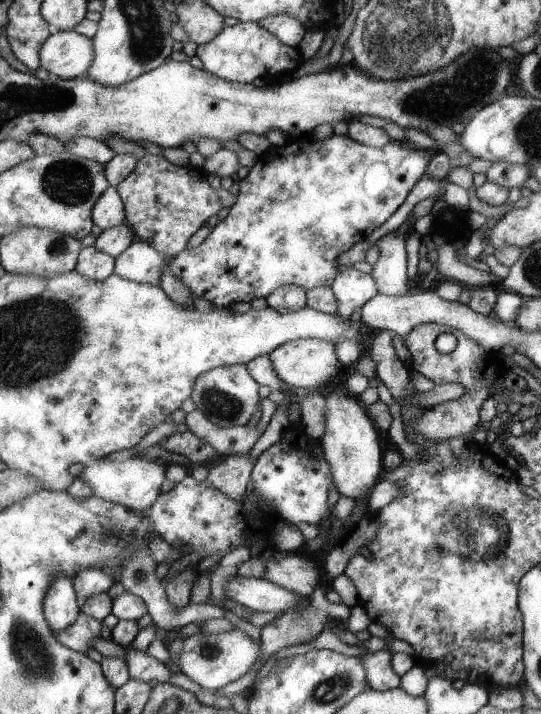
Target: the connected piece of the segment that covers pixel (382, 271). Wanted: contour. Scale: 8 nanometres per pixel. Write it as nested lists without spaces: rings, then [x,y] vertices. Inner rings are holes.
[[[395,232],[386,233],[377,240],[379,259],[373,264],[371,276],[378,284],[378,292],[385,295],[402,296],[408,293],[406,271],[406,236]]]

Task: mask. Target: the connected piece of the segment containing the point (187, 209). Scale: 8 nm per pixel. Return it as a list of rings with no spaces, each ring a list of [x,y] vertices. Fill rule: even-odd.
[[[146,154],[137,160],[134,170],[118,184],[119,195],[123,197],[126,208],[126,223],[135,231],[136,238],[153,246],[164,258],[176,256],[186,250],[190,236],[222,208],[232,207],[237,201],[237,196],[225,189],[214,190],[210,182],[204,178],[204,170],[188,164],[174,166],[162,155]]]

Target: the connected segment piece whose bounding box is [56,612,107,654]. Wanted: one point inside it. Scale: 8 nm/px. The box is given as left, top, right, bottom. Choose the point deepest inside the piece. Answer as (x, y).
(81, 636)

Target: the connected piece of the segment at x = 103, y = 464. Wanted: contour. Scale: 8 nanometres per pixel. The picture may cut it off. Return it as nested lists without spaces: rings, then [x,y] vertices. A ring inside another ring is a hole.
[[[137,455],[124,461],[98,459],[83,468],[80,475],[91,486],[94,496],[124,505],[133,511],[147,511],[161,493],[160,486],[166,478],[166,465],[157,459],[147,460]]]

